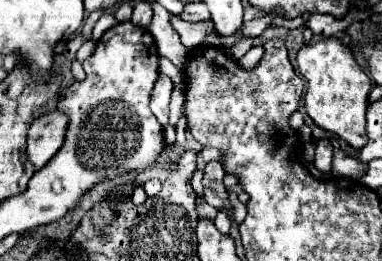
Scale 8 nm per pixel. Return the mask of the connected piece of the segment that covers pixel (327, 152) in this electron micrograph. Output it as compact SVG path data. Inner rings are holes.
M319 139L319 141L317 141L313 165L315 165L321 173L331 173L331 169L333 169L333 147L331 147L329 139Z

